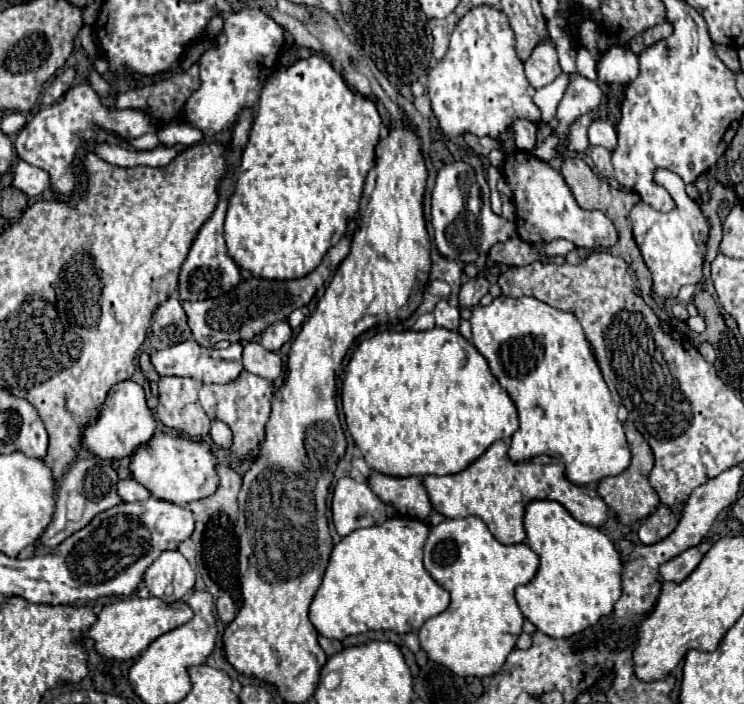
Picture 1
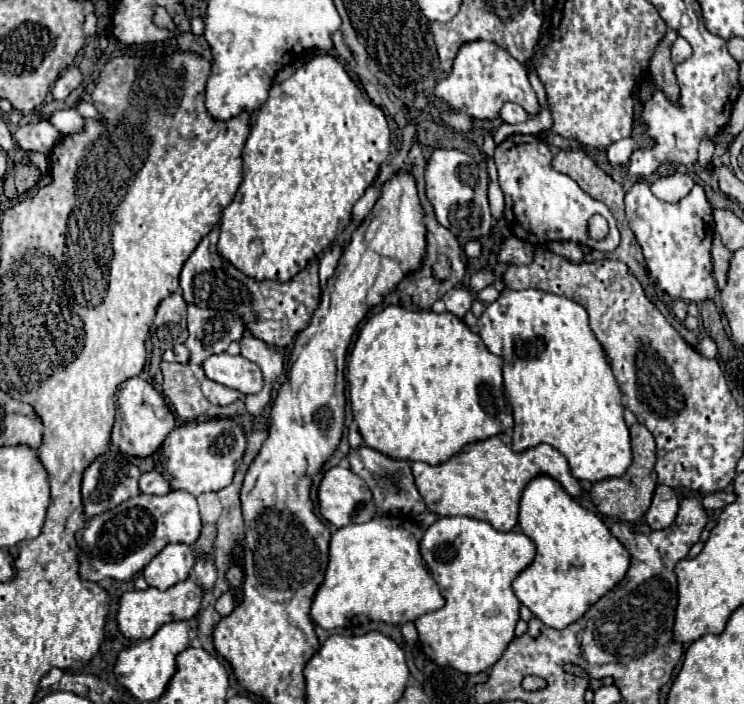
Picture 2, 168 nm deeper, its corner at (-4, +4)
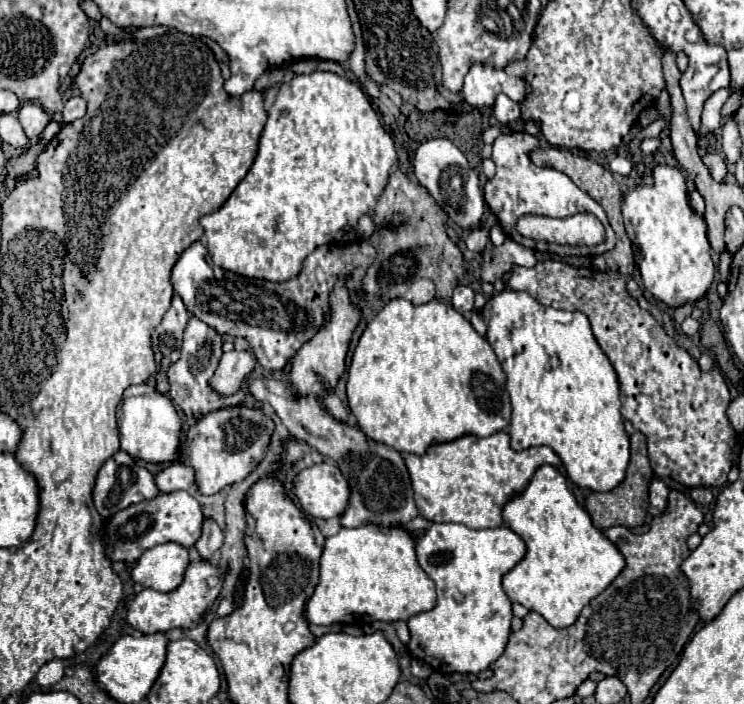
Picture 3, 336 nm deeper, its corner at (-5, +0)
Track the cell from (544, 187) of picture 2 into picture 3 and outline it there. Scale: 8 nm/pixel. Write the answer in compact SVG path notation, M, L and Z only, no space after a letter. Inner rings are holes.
M512 132L512 134L502 134L494 140L494 150L492 150L492 160L496 164L496 176L484 184L484 198L490 210L498 216L500 226L504 232L516 240L522 246L536 248L542 252L554 252L560 256L596 256L610 252L616 244L614 230L610 228L610 222L606 218L604 208L592 200L586 192L582 192L566 174L554 170L554 168L540 168L530 160L530 152L538 148L538 138L530 136L526 132ZM580 212L590 212L594 214L604 226L606 226L606 242L600 246L558 246L558 244L548 244L548 242L534 242L532 238L524 238L516 230L516 222L524 214L540 214L540 216L550 216L550 218L568 218Z

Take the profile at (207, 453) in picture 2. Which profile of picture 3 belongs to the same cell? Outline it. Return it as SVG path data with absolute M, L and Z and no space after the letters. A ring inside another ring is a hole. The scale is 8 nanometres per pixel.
M244 406L218 410L200 418L186 432L186 444L180 450L180 460L194 468L194 480L200 494L218 494L222 488L244 480L250 470L258 466L272 430L274 424L262 410Z

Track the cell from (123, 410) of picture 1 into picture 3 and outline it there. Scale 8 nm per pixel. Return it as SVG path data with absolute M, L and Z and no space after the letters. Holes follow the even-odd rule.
M138 384L138 386L130 386L124 392L118 432L120 432L122 450L128 452L132 458L140 458L140 460L152 462L152 464L172 462L176 458L178 446L180 446L182 420L176 412L176 408L172 406L170 398L160 394L150 384Z

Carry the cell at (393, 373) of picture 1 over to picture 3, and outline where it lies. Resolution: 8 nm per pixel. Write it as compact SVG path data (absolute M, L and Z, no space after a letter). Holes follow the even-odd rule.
M396 298L396 300L390 300L366 326L364 334L360 336L360 342L354 350L354 356L352 356L352 364L350 364L350 370L348 370L348 382L346 382L346 388L348 388L348 404L350 404L350 410L352 414L356 416L356 422L360 426L360 430L374 442L382 442L398 452L410 452L410 454L416 454L416 456L424 456L426 450L434 444L444 444L444 442L452 442L456 438L462 438L466 434L474 434L474 436L492 436L500 430L504 430L508 424L510 424L510 398L508 398L508 392L506 392L506 376L504 376L504 370L492 350L492 346L486 342L486 338L482 338L474 328L472 324L460 316L450 304L444 304L440 300L432 300L428 304L422 304L422 306L412 306L408 300L404 298Z

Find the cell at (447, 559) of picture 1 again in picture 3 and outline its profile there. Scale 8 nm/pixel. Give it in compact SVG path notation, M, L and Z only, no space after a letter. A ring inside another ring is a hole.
M432 524L416 544L416 556L422 570L436 584L438 600L432 610L416 614L408 620L412 636L408 648L412 656L442 674L478 674L486 670L502 656L512 632L512 602L502 588L502 578L526 556L524 540L508 526L500 526L494 530L472 530L464 524Z

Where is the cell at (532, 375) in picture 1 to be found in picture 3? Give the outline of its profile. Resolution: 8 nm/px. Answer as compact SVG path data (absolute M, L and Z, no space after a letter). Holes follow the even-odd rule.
M504 290L500 294L494 294L486 306L482 308L482 318L488 326L486 332L486 340L490 342L490 346L494 348L504 372L506 372L506 390L510 394L510 402L512 402L512 420L508 426L508 434L512 438L512 450L520 452L532 446L550 446L562 460L566 474L570 476L570 480L574 484L578 484L580 488L588 488L594 492L608 492L614 486L618 486L618 482L622 482L624 474L626 474L626 466L630 460L630 442L626 430L624 430L624 420L620 414L620 392L618 392L618 378L614 368L610 366L610 360L606 358L606 354L602 352L602 348L598 346L590 322L582 312L568 312L568 310L556 310L550 306L542 306L540 302L536 302L528 292L514 292L514 290Z

